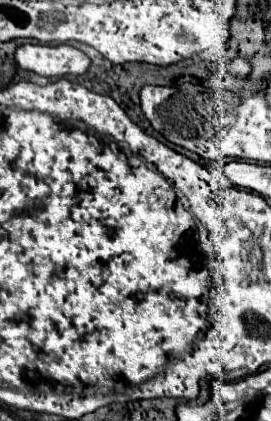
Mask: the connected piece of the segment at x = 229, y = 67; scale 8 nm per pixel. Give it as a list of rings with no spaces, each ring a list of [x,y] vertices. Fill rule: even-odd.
[[[235,57],[230,60],[226,66],[223,67],[227,73],[233,73],[235,69],[236,77],[246,77],[251,72],[251,65],[249,61],[243,57]]]

